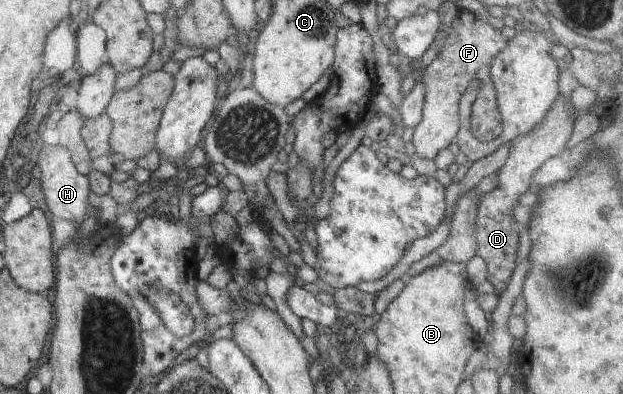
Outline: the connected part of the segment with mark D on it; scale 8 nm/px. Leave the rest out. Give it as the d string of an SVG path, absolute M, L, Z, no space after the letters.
M557 98L541 124L537 124L531 132L517 136L511 141L509 158L497 172L499 186L480 199L475 218L475 238L477 240L477 255L487 265L487 280L493 284L499 295L508 288L512 273L516 267L516 256L520 246L517 220L513 217L512 208L519 203L519 197L529 192L537 170L547 163L547 160L562 156L565 144L572 135L572 128L577 110L569 98Z

